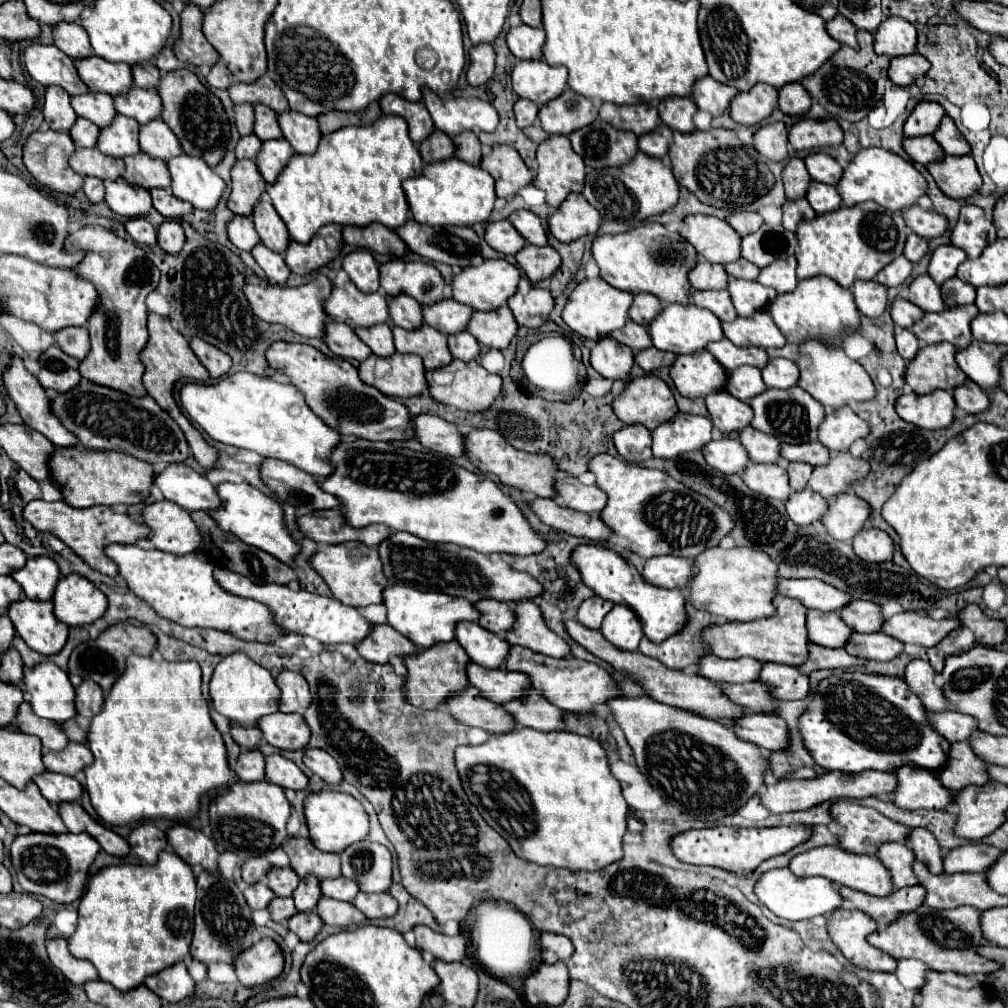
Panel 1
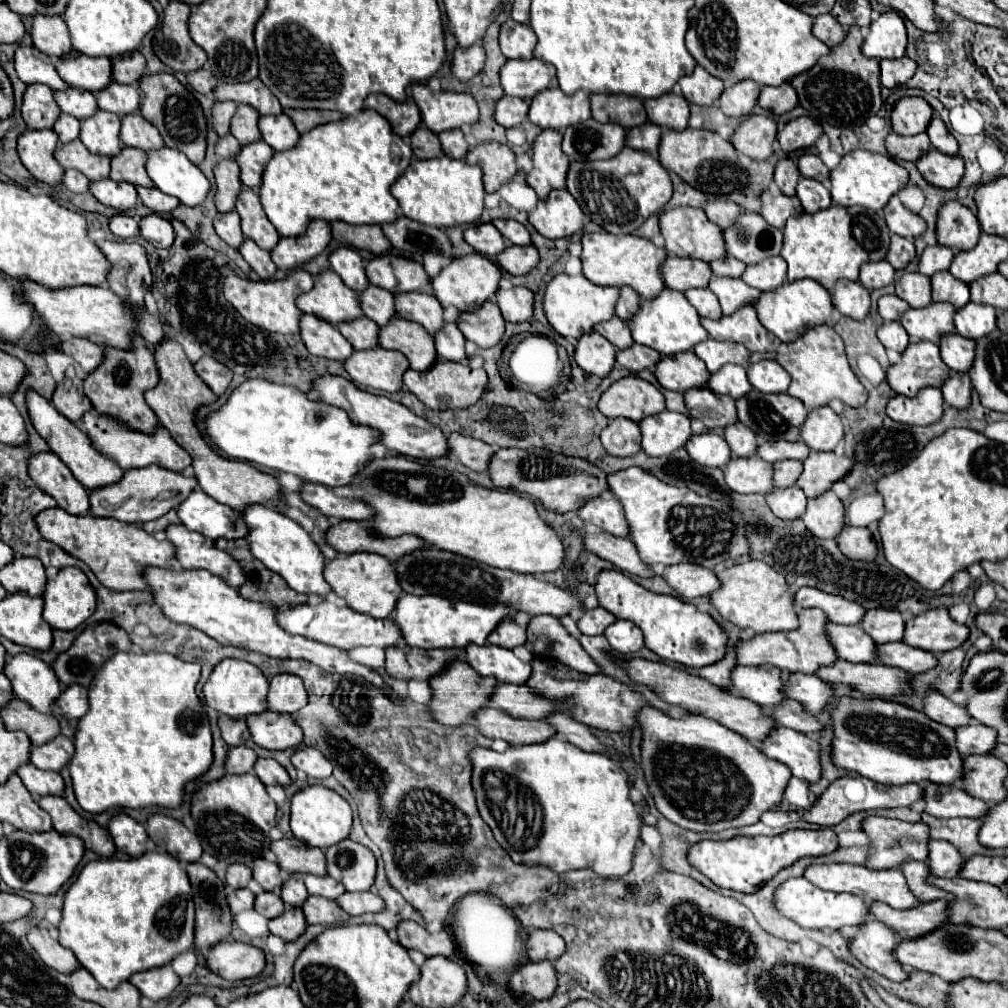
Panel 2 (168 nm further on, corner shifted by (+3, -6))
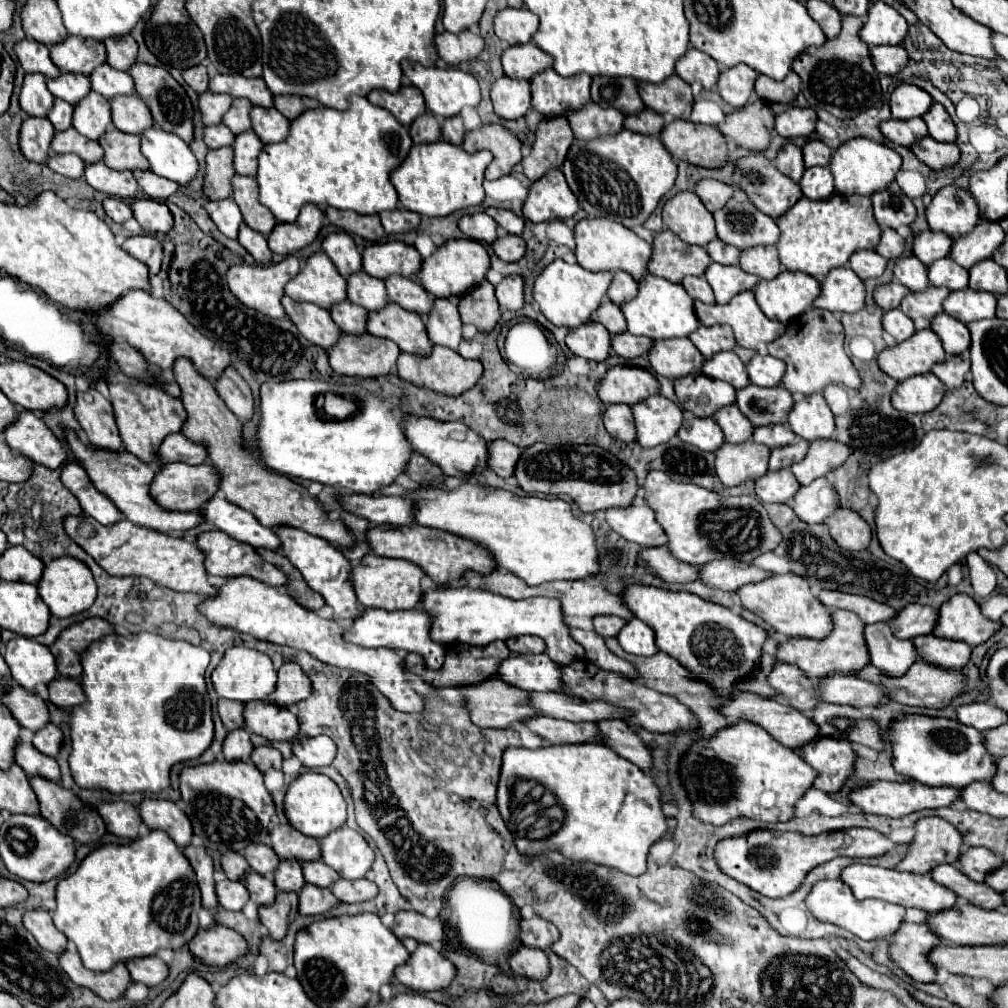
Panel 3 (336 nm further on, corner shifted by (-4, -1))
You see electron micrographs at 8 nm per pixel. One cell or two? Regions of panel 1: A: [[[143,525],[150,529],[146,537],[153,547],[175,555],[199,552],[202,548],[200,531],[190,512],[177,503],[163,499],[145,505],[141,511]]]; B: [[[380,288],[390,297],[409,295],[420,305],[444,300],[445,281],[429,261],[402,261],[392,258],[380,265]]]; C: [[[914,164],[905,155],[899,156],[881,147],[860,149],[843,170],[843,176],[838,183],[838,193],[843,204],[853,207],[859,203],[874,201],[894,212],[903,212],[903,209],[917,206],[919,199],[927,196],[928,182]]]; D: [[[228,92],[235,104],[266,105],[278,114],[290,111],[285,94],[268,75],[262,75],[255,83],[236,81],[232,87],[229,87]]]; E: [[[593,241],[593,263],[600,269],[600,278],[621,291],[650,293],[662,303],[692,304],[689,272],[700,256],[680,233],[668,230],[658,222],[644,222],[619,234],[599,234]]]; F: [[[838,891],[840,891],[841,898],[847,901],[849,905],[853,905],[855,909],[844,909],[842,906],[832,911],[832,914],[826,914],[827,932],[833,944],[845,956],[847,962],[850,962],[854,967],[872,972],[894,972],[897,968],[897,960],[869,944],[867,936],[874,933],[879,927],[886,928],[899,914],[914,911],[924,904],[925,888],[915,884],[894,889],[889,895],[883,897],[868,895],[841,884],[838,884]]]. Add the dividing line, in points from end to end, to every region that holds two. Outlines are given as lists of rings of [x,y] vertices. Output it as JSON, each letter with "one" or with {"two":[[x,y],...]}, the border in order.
{"A":"one","B":"one","C":"one","D":"one","E":"one","F":{"two":[[855,909],[857,908],[865,912],[879,926]]}}

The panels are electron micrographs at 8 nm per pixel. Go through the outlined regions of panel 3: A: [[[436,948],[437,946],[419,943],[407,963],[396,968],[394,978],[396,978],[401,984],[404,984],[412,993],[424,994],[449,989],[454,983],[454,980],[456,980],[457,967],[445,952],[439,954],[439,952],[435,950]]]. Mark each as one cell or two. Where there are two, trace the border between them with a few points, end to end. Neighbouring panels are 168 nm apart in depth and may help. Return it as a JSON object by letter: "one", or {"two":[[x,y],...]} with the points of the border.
{"A":"one"}

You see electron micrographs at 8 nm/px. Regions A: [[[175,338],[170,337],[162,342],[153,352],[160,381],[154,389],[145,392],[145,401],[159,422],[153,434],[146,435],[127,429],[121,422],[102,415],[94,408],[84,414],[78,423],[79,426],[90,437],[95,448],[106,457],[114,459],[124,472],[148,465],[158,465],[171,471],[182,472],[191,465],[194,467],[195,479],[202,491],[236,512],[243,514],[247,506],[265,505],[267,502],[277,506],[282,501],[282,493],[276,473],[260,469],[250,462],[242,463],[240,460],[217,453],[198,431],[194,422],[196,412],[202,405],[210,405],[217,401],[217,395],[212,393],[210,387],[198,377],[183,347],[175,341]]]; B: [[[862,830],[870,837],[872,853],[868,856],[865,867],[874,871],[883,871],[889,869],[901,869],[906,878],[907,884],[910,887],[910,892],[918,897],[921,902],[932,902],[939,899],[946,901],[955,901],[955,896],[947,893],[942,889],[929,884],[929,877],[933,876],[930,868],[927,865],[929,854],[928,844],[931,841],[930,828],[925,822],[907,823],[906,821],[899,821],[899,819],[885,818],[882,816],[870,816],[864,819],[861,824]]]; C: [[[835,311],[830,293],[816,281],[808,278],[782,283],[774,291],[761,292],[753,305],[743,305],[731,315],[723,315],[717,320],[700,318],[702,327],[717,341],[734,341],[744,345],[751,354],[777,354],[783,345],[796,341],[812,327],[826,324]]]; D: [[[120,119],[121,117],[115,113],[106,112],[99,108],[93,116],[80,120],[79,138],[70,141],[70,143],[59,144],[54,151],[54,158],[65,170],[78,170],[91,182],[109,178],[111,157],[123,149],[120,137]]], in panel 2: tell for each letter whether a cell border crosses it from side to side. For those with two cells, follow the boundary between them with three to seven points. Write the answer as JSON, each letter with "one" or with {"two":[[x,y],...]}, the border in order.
{"A":{"two":[[159,425],[187,452],[191,458],[191,464]]},"B":{"two":[[926,862],[910,859],[906,860],[898,868]]},"C":{"two":[[753,305],[757,319],[778,339],[782,346]]},"D":{"two":[[79,138],[92,152],[98,155],[106,155],[110,158]]}}

